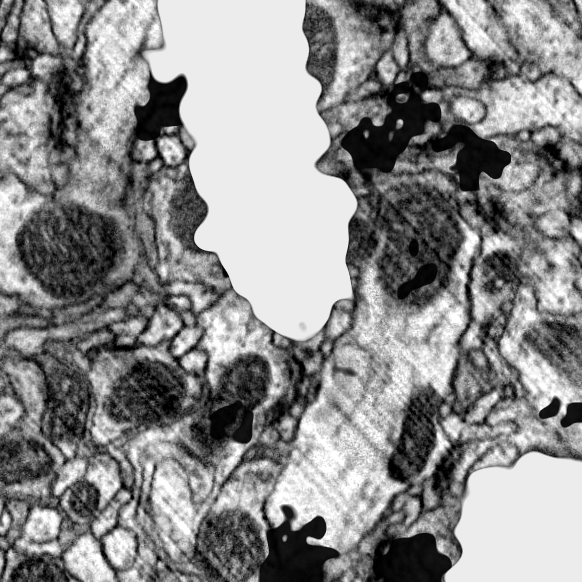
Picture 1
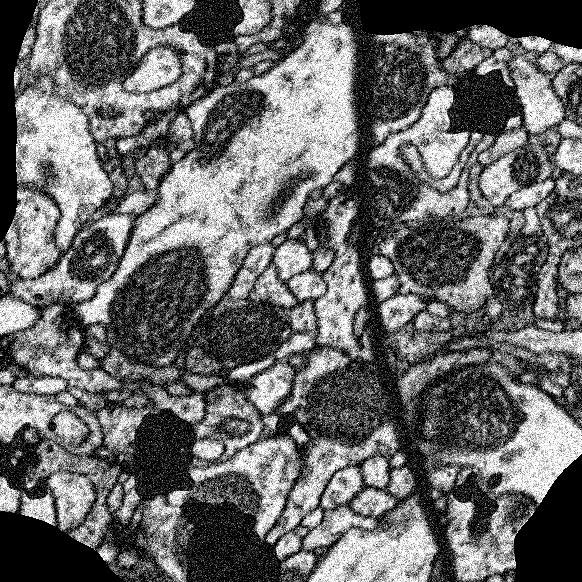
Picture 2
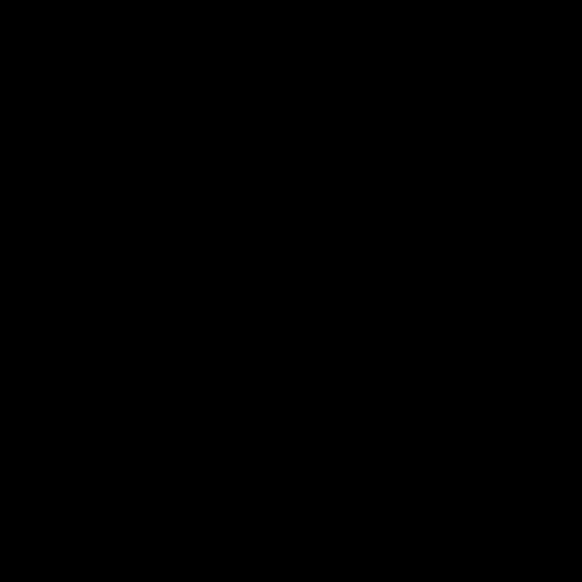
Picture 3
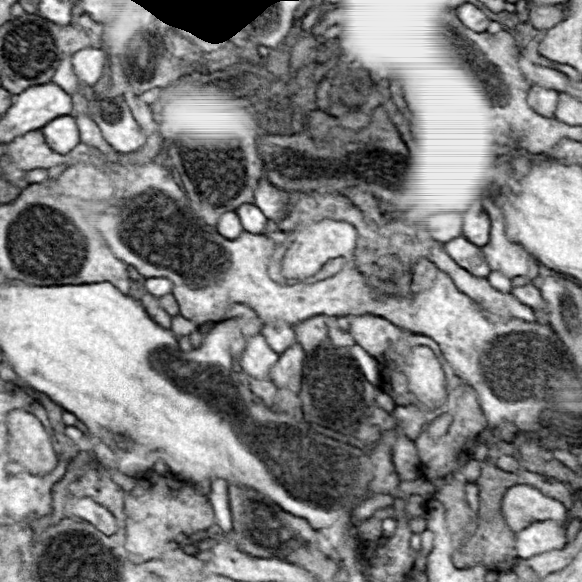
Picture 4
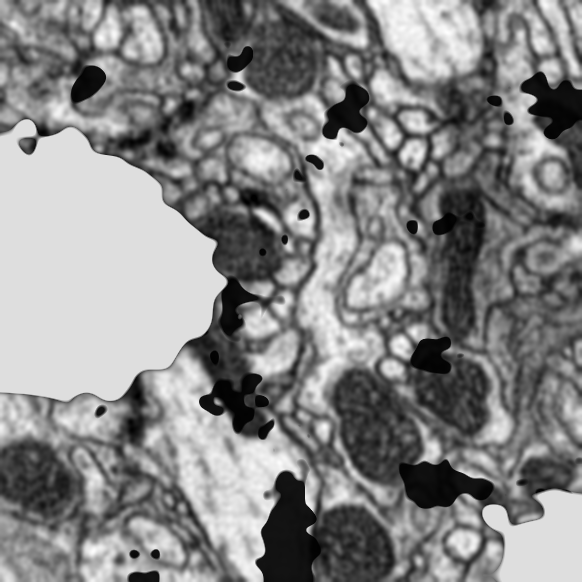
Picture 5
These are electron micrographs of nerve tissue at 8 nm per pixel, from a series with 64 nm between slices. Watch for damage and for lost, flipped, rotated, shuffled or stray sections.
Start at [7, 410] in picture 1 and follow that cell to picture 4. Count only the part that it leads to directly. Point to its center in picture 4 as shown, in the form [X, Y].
[185, 54]

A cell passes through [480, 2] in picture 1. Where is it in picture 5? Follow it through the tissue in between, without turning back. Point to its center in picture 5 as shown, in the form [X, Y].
[107, 36]

